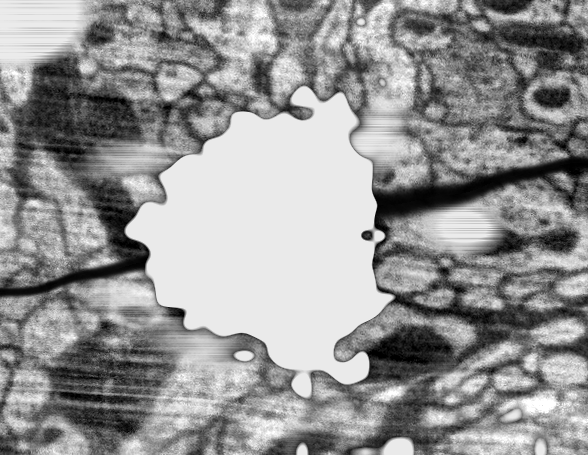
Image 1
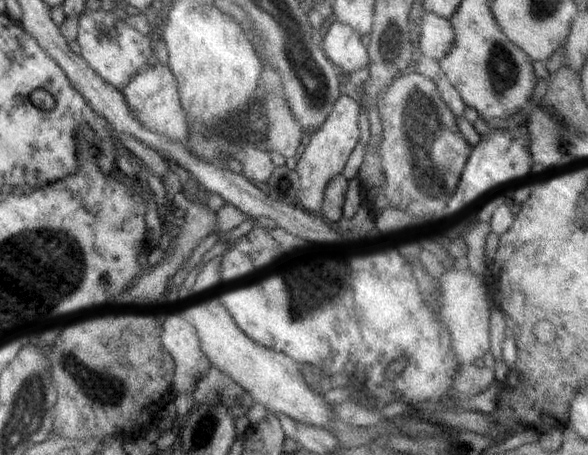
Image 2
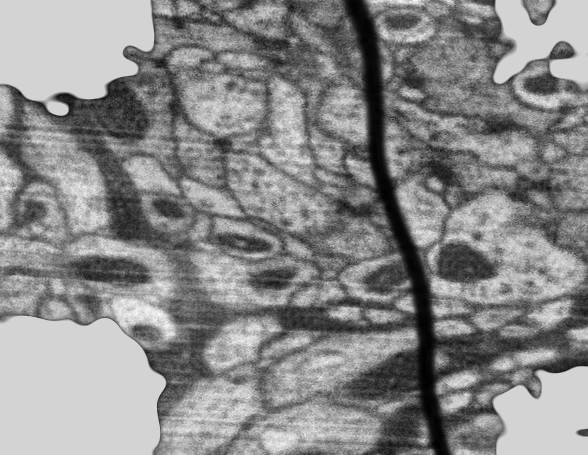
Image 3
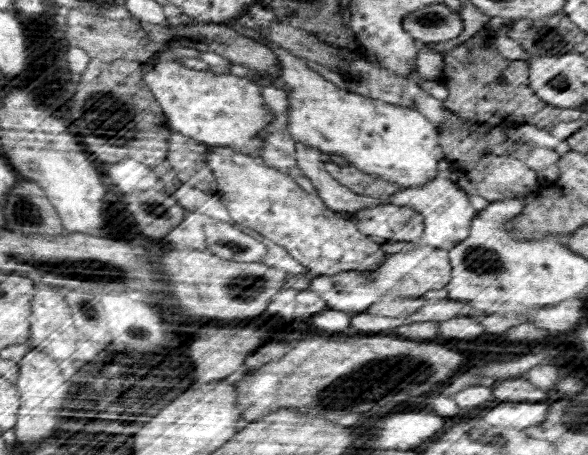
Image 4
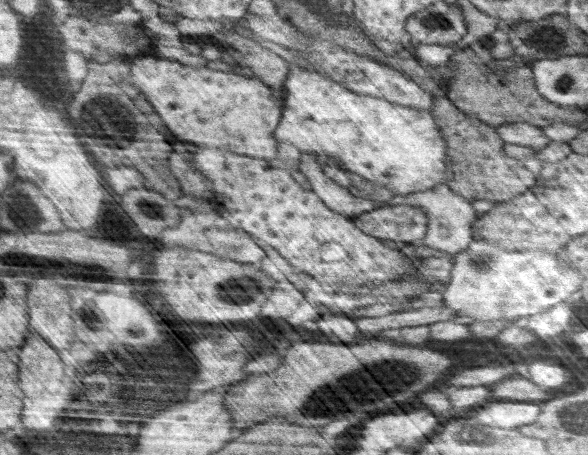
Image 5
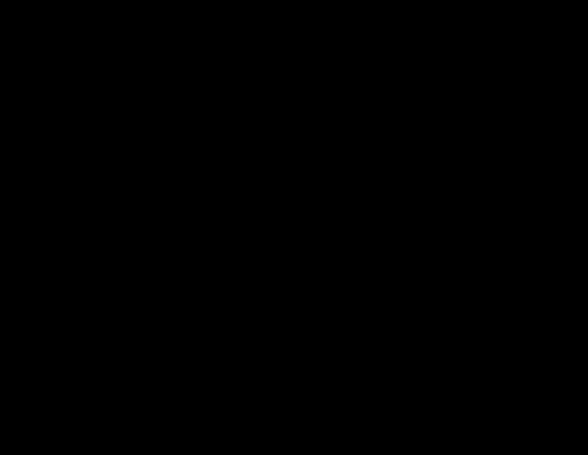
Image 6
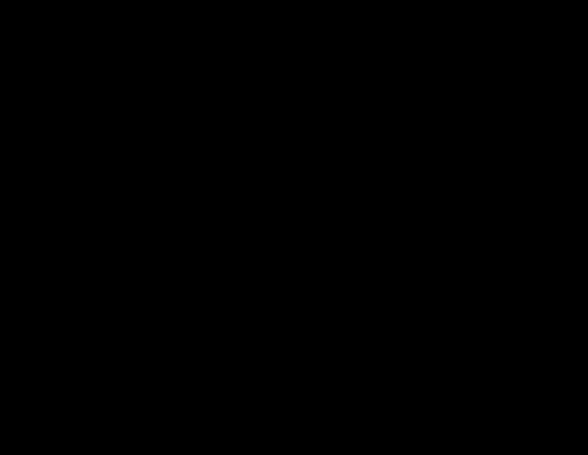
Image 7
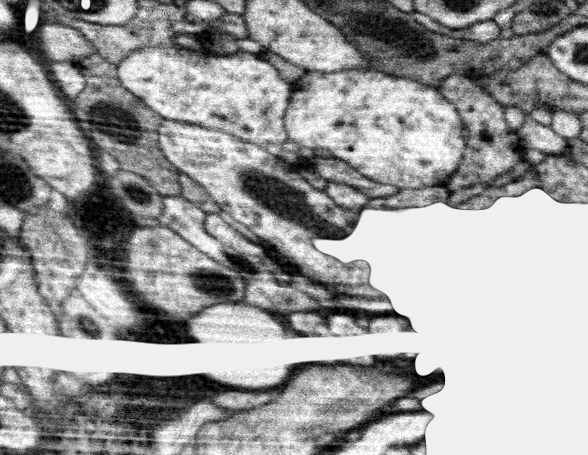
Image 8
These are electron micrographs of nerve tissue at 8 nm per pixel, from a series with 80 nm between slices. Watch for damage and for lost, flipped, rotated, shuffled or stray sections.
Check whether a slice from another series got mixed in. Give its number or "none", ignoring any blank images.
2

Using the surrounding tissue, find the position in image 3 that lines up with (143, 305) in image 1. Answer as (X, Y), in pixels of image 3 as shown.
(154, 325)

